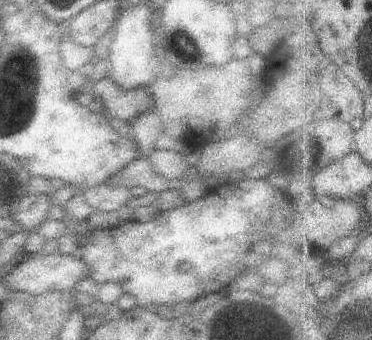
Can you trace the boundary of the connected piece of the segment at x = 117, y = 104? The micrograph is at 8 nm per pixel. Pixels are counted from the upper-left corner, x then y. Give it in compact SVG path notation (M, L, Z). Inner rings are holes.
M108 78L100 80L94 86L94 96L102 98L104 106L108 108L108 112L112 116L116 112L118 118L130 122L130 125L138 114L142 114L142 112L146 112L146 110L150 110L154 106L152 104L152 94L146 88L138 88L138 90L136 88L134 90L116 88L112 84L112 80L108 80Z

